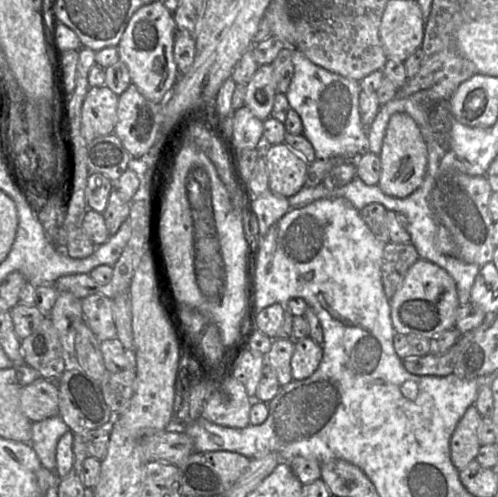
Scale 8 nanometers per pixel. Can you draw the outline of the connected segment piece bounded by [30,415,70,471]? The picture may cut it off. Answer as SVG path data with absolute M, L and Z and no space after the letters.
M56 415L32 424L31 446L43 467L56 470L56 447L60 437L69 431L61 416Z

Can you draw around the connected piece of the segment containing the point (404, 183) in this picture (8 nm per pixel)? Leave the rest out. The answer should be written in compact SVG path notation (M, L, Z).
M398 112L390 117L379 158L381 175L378 186L386 195L406 198L423 183L428 162L427 146L419 127L410 115Z

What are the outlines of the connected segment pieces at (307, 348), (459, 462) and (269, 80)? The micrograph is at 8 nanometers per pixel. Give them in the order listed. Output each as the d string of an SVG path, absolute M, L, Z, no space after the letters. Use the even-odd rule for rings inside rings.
M306 336L294 341L294 349L290 361L292 378L306 379L316 371L321 362L322 345L317 344L310 336Z
M472 405L457 423L450 440L450 458L457 470L464 469L477 456L479 447L478 428L481 415Z
M272 65L259 66L246 86L244 106L257 118L265 121L271 116L277 94Z

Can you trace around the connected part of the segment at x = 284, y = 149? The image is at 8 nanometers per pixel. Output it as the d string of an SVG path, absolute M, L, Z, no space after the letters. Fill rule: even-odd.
M263 136L263 144L260 148L266 160L270 191L286 198L298 193L305 185L309 163L307 163L301 155L292 150L285 142L274 145L265 145Z

